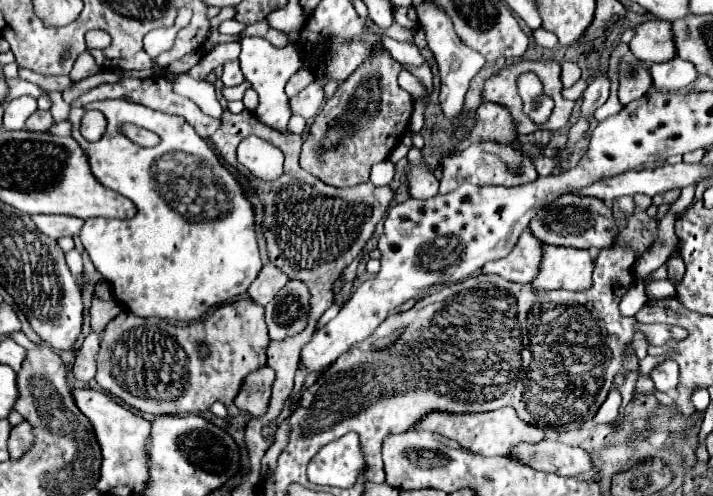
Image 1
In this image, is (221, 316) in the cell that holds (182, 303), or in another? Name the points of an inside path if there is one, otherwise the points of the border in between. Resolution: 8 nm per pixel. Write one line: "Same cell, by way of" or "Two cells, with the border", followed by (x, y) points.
Two cells, with the border (146, 318), (157, 317), (173, 323), (196, 322), (198, 319), (203, 318), (208, 311), (215, 308), (215, 306), (233, 301), (237, 297), (246, 296)

